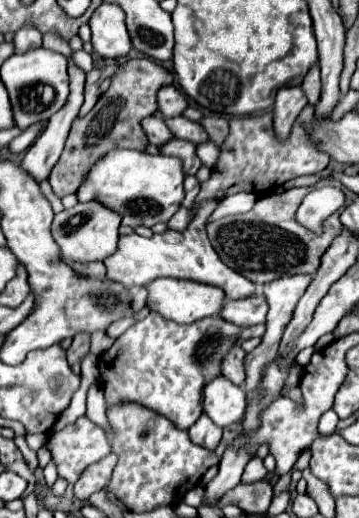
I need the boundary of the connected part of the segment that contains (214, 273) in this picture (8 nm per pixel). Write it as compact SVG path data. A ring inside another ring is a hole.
M214 201L202 203L202 209L198 211L198 217L188 225L188 229L180 231L164 231L164 233L154 234L150 239L140 237L136 233L132 235L122 235L118 249L114 255L104 259L106 265L106 277L110 281L118 281L124 287L142 287L148 285L150 281L158 277L174 277L174 279L190 279L206 285L220 287L226 293L226 299L244 299L256 293L256 285L242 277L240 273L232 271L226 267L216 251L212 249L208 237L206 237L206 217L216 209Z

